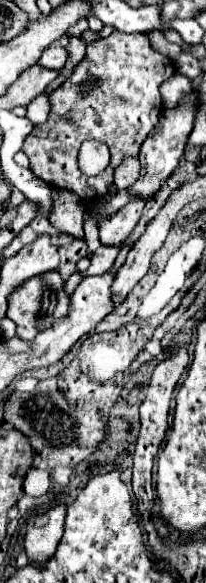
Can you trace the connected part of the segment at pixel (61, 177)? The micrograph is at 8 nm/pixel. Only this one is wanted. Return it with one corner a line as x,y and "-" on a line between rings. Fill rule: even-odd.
117,30
107,38
89,42
83,62
73,70
71,78
49,96
51,110
47,122
35,126
23,144
31,172
51,188
75,192
83,202
105,196
113,184
117,164
127,156
137,158
147,134
159,122
163,110
159,88
173,74
173,62
151,48
147,34
125,34
-
91,138
101,140
111,150
111,164
93,178
85,176
77,164
81,144

